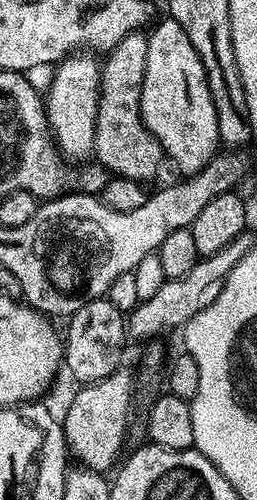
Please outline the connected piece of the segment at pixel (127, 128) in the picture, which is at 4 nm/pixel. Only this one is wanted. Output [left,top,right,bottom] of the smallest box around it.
[93,31,165,183]

